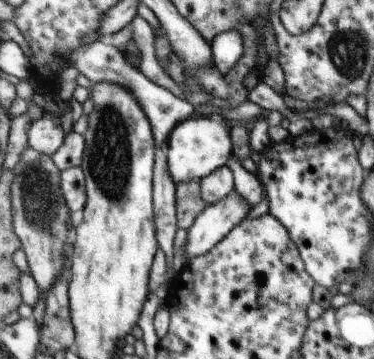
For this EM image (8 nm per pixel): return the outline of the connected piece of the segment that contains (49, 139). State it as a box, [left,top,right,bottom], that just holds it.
[28,112,65,156]

